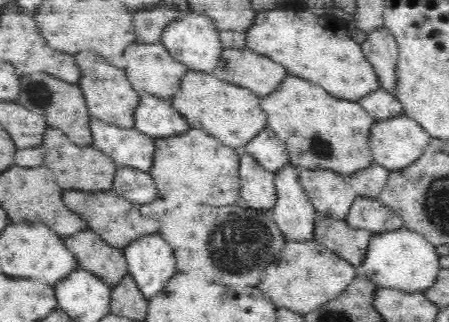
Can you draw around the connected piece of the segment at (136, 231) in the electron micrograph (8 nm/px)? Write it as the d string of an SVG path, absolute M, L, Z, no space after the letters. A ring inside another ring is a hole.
M65 190L63 192L63 202L65 202L65 206L69 210L77 212L81 218L85 219L87 228L99 234L106 243L121 249L145 235L157 234L161 226L161 221L158 218L153 216L145 218L141 211L137 210L138 205L129 202L122 196L115 196L113 192L75 192L75 190Z

